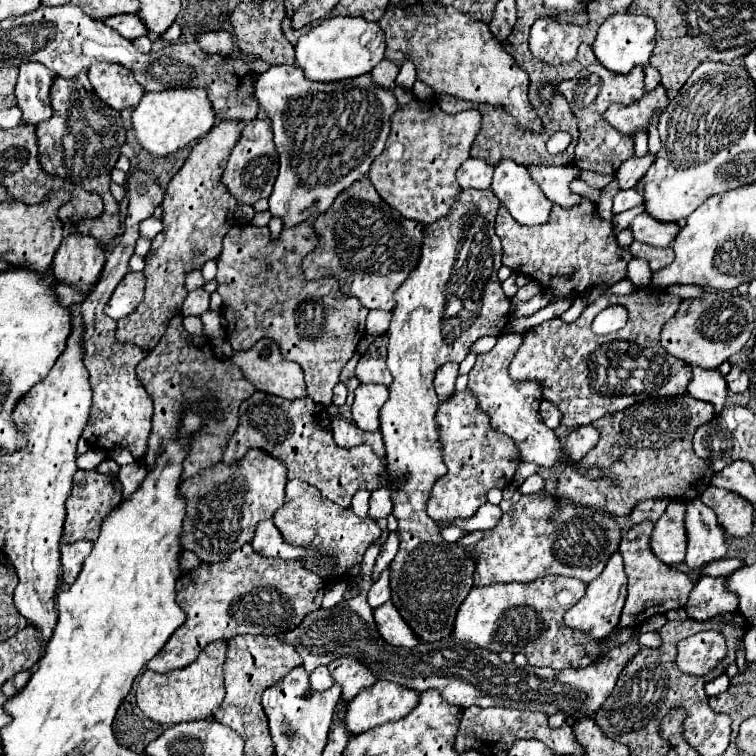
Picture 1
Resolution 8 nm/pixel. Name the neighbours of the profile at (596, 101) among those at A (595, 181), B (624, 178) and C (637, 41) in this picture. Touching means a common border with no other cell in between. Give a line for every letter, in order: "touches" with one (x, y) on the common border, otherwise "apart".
A: touches (595, 172)
B: touches (622, 163)
C: touches (615, 71)

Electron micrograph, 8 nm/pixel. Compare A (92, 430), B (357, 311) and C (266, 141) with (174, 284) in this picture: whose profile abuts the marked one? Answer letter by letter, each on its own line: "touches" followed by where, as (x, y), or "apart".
A: touches (126, 342)
B: touches (222, 240)
C: touches (225, 167)

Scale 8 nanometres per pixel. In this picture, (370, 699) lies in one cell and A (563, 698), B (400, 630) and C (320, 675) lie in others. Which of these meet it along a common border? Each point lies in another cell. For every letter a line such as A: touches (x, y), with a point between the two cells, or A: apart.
A: touches (399, 684)
B: apart
C: apart

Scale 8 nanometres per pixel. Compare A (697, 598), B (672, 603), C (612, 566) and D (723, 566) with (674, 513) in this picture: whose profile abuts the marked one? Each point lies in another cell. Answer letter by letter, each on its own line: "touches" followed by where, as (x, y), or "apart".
A: apart
B: touches (654, 554)
C: apart
D: apart

